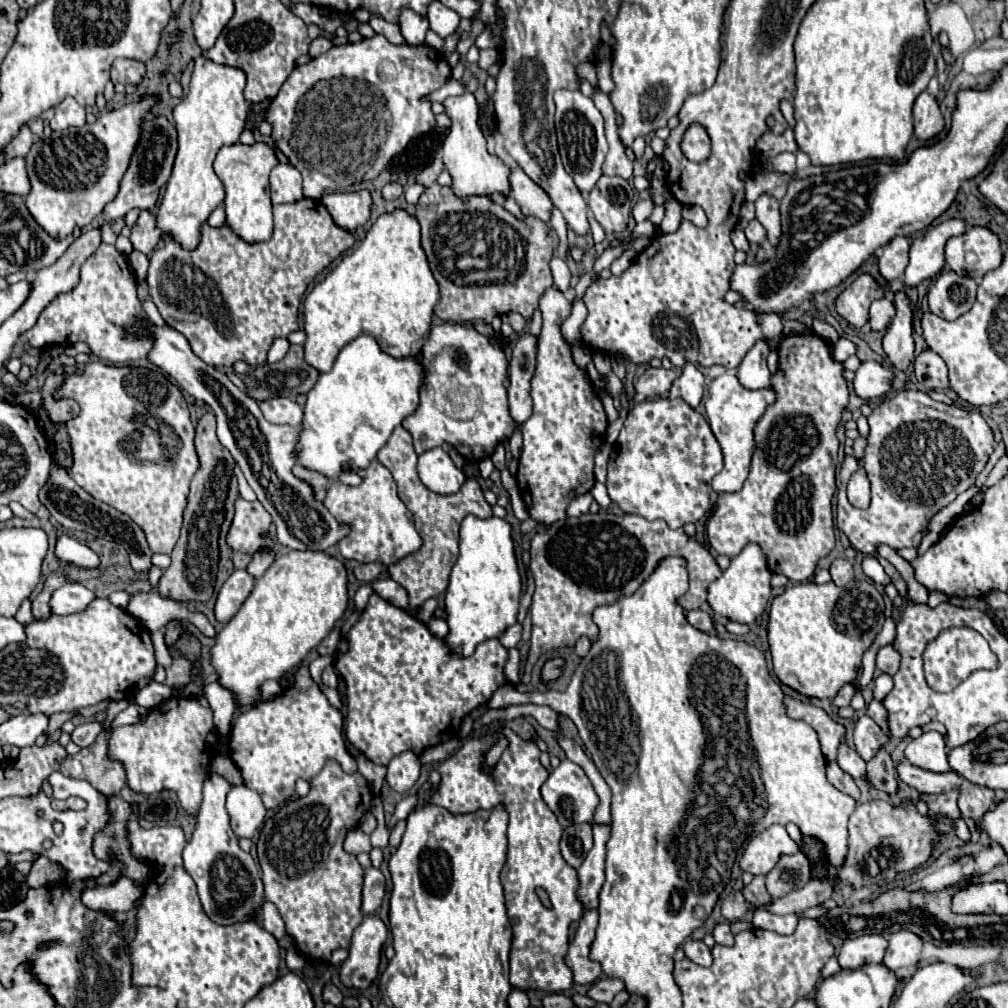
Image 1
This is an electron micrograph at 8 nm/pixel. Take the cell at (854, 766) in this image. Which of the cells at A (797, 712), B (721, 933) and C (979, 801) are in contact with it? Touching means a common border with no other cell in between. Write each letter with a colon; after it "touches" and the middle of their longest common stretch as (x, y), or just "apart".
A: touches (837, 751)
B: apart
C: apart

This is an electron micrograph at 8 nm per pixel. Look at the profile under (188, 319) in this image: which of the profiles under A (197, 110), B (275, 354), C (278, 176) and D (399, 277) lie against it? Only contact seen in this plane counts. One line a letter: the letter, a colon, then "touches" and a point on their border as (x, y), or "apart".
A: touches (198, 242)
B: touches (271, 345)
C: touches (288, 202)
D: touches (344, 253)

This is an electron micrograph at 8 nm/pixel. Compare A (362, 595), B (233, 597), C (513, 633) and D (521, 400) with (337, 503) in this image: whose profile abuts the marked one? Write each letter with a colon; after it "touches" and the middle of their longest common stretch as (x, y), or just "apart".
A: apart
B: apart
C: apart
D: apart

